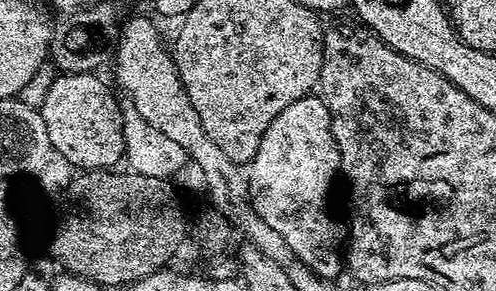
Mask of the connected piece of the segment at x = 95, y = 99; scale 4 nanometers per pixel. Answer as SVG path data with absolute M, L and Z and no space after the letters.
M94 71L56 75L56 80L47 88L43 96L41 111L45 130L49 130L49 142L56 153L59 152L79 170L111 170L124 159L123 108L115 101L113 93L103 80L98 80Z

